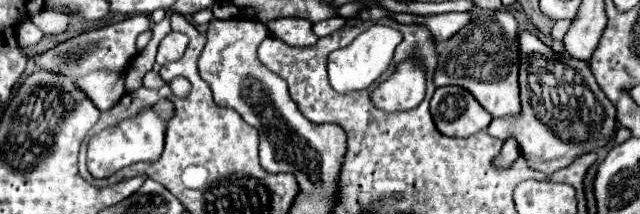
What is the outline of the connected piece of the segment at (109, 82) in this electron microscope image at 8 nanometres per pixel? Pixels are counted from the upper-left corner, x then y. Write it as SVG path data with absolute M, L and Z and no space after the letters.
M94 71L86 77L76 79L74 85L78 89L84 89L84 93L96 105L98 111L108 111L124 95L124 73L118 75L108 71Z

